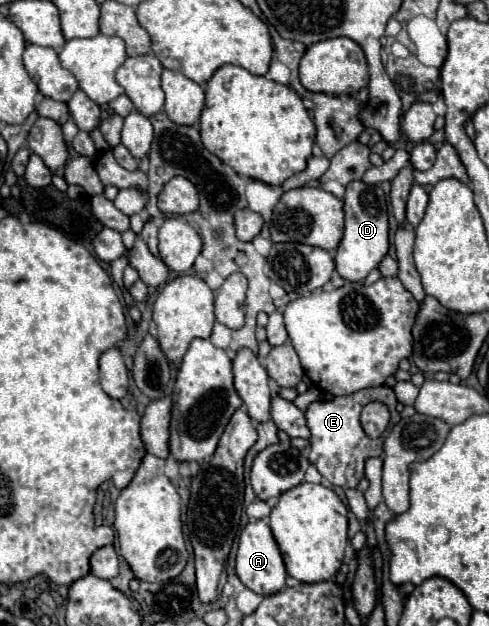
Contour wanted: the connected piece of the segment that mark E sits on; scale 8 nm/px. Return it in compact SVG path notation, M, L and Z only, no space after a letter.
M380 385L374 389L362 389L360 393L344 395L344 397L334 397L332 401L314 401L306 409L306 423L312 433L310 437L310 463L320 471L320 475L336 487L356 487L358 481L364 477L364 461L370 457L380 457L382 455L382 443L384 437L372 439L364 433L360 425L360 411L366 403L370 401L382 401L386 403L390 412L390 425L400 421L400 413L396 411L396 395L390 387Z

